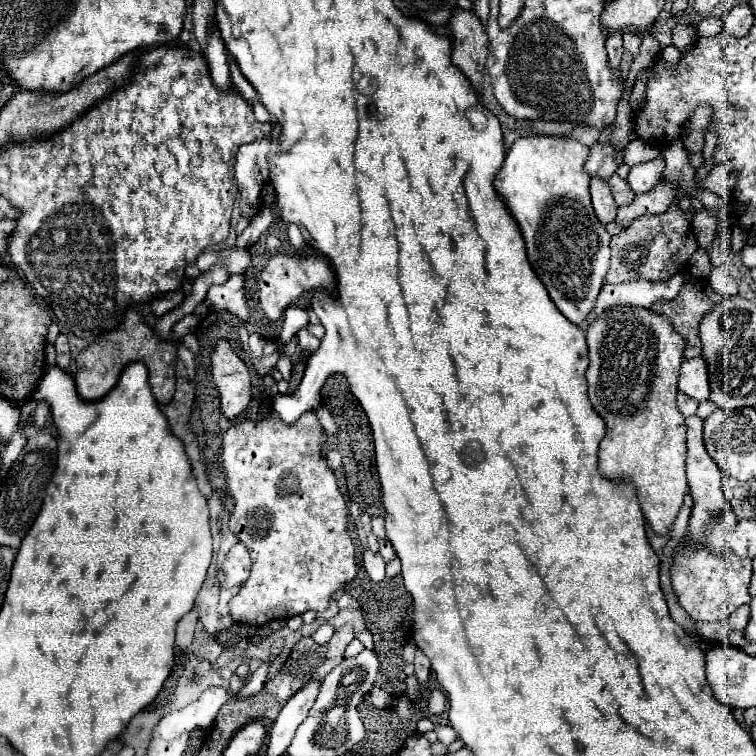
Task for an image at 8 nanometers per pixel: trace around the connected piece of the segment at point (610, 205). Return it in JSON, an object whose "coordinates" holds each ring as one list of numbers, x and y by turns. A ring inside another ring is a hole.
{"coordinates":[[591,179,589,189,591,189,591,203,593,203,597,219,601,219,603,225,611,223,617,215,617,203,613,201,609,185,601,179]]}

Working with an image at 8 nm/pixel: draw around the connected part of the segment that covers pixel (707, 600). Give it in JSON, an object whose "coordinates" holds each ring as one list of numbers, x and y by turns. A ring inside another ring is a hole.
{"coordinates":[[677,547,673,563,671,563,671,579,673,589,679,595,681,607,695,621,723,621,727,619,739,605,749,603,749,581,751,581,751,559,741,559,733,553,725,557,715,557,707,547,691,555,683,555]]}

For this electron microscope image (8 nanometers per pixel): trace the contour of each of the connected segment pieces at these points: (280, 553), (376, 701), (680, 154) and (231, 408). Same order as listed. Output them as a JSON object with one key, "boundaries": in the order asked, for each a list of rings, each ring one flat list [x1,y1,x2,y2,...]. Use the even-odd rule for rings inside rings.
{"boundaries":[[[305,411,305,415,291,425,281,423,273,413,261,421,239,419,223,433,219,465,225,473,227,493,235,499,229,527,233,535,249,547,253,561,249,579,229,601,229,613,235,623,265,625,273,619,293,617,307,609,325,611,331,595,357,575,355,545,347,533,347,507,337,487,337,479,321,455,323,439,323,427,315,417,315,411]],[[375,687,373,691,371,691,371,701,373,701,373,705,377,707,377,709,385,709,385,707,391,707,391,697,383,691,383,689,379,689,379,687]],[[677,139,663,149,663,157,665,157,663,179,667,183,673,183,675,187,681,187,685,193,691,195,695,191,695,179,693,179,695,169,689,165,689,151]],[[219,341,215,347,211,367,213,381,221,395,221,409,229,419,237,419,251,399,249,369,227,341]]]}

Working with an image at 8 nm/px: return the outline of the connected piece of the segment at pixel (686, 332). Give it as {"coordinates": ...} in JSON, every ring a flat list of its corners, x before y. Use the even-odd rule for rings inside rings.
{"coordinates":[[707,281,685,283,679,295,671,301,657,301,653,303,653,313,665,315,671,319,673,329,685,339,683,357,691,359,701,353,701,339,699,339,699,323,703,315,721,303,725,297,715,293,715,289]]}

